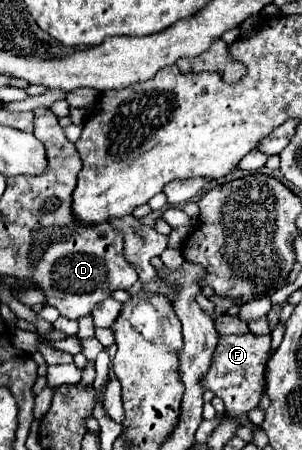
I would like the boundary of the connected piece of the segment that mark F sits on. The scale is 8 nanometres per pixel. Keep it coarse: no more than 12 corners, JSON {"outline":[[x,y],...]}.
{"outline":[[224,335],[202,389],[228,415],[258,407],[270,335]]}

